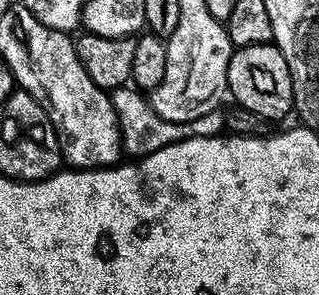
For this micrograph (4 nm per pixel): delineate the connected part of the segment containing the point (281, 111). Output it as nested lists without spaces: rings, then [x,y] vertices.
[[[274,43],[235,48],[227,71],[227,90],[230,99],[235,99],[234,103],[238,107],[253,110],[253,114],[261,114],[261,118],[268,122],[292,115],[293,82],[290,81],[289,66]]]

